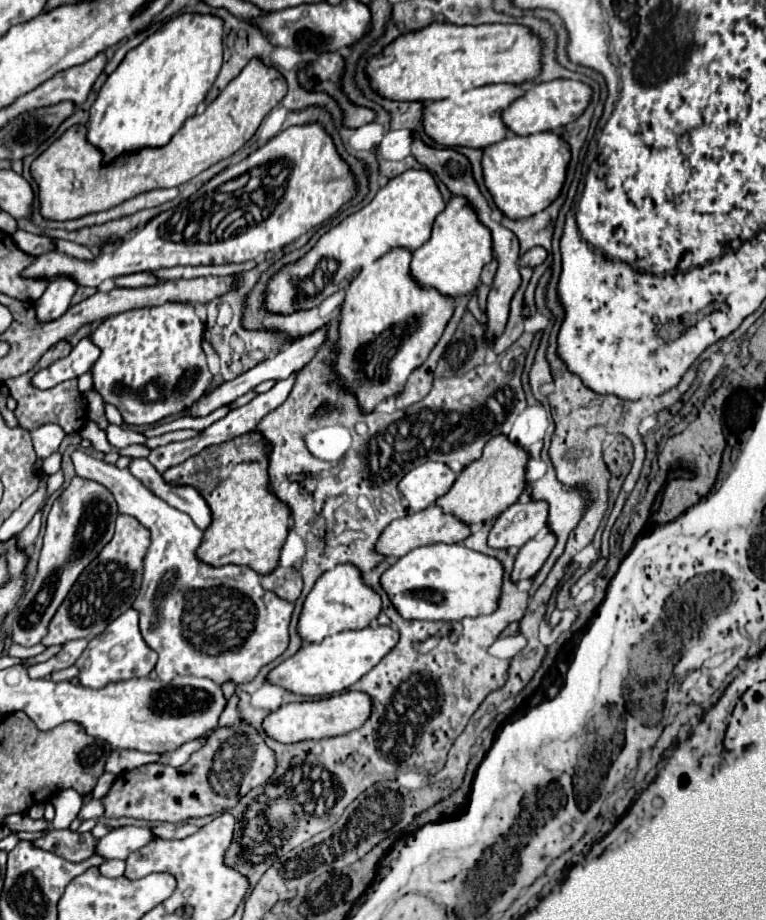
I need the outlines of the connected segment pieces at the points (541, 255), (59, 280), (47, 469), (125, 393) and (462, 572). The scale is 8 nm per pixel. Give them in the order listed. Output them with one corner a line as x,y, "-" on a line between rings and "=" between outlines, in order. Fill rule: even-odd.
537,246
537,248
531,248
529,252
525,252
525,254
521,256
521,266
535,268
535,266
543,264
543,262
545,262
545,258
547,258
547,250
545,250
545,248
541,248
541,246
=
57,276
49,282
47,290
43,292
43,296
37,300
35,308
37,308
37,318
41,322
59,318
69,306
71,306
71,298
75,294
75,280
69,276
=
53,454
53,456
49,456
49,458
45,458
43,460
43,472
45,474
55,474
55,472
59,472
61,470
61,454
=
167,302
163,306
115,314
103,320
101,326
91,334
91,340
101,348
101,356
91,368
93,388
103,396
105,402
113,404
121,412
125,424
145,426
155,424
171,414
181,414
205,394
207,386
213,380
211,372
207,370
205,354
201,350
201,334
203,322
191,304
=
463,544
421,546
399,558
399,562
381,576
381,586
389,594
397,612
407,620
463,620
467,616
475,618
497,610
503,586
503,564
497,558
471,550

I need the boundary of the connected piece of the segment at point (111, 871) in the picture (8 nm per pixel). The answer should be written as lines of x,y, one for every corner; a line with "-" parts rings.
107,860
99,866
101,874
107,876
107,878
117,878
117,876
123,876
125,872
125,860

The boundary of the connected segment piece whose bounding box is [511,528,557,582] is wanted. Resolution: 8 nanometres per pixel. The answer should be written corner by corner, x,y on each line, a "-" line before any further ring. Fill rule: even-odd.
545,528
543,534
531,538
523,548
519,548
511,578
515,582
525,580
525,578
533,578
541,570
545,560
549,558
555,542
557,542
557,536
547,528

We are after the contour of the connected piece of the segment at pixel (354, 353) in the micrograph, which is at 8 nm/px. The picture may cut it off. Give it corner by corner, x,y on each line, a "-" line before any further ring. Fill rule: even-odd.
393,248
371,266
363,268
349,284
345,302
341,308
341,326
339,326
339,344
337,344
337,362
335,372
343,380
343,388
353,392
359,398
359,404
365,412
375,410
375,406
401,392
409,374
425,362
429,352
439,342
447,322
455,312
455,298
441,294
435,288
423,288
409,270
411,250

